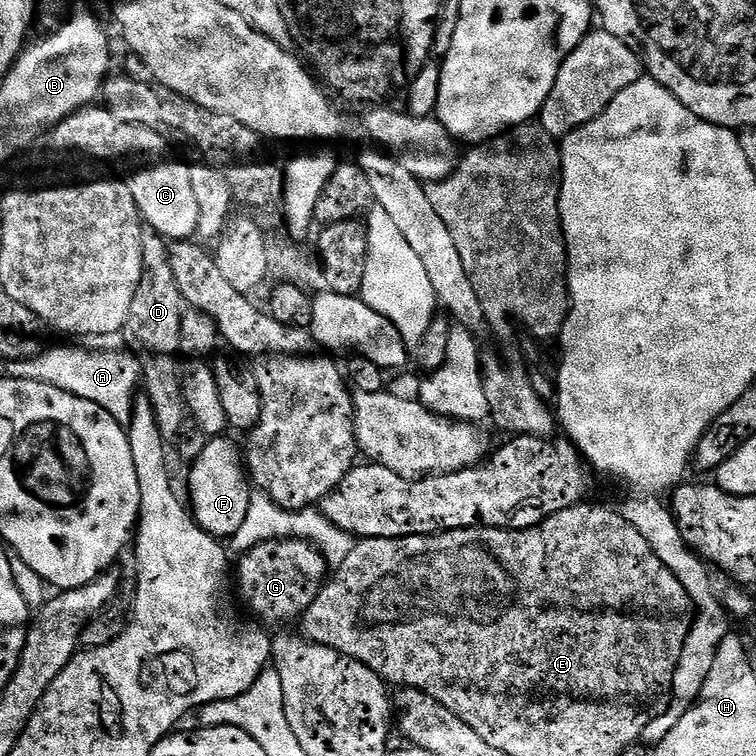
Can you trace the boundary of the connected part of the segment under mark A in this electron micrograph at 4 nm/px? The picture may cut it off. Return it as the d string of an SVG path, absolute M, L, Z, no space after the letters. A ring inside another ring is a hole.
M121 333L95 337L91 344L92 351L74 346L49 347L34 359L9 361L5 365L5 375L9 379L50 384L63 392L94 402L126 426L132 418L133 402L142 380L140 363L127 349Z

